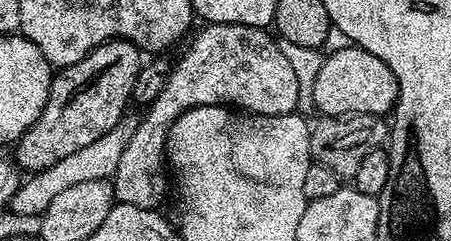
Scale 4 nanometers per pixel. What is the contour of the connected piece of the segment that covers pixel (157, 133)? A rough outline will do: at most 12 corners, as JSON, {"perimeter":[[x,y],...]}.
{"perimeter":[[197,28],[147,106],[117,176],[123,204],[155,206],[187,109],[297,112],[297,76],[267,28]]}

